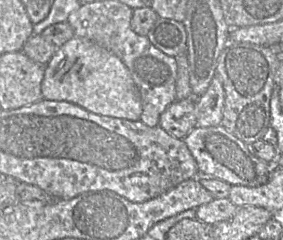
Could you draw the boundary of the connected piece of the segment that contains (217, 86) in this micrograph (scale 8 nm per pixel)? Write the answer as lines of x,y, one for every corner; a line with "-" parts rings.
215,74
209,87
197,101
197,126
212,127
221,124
223,107
225,102
225,91
221,78

